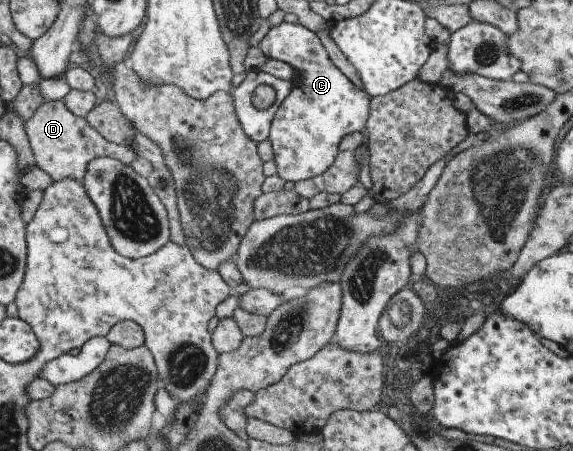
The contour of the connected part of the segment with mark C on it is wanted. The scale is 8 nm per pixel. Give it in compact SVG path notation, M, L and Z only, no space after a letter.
M282 21L270 27L257 47L264 56L285 62L292 68L296 90L276 109L267 140L270 140L275 174L284 182L297 183L322 174L333 163L337 145L347 134L365 127L369 100L331 63L321 40L307 28Z

